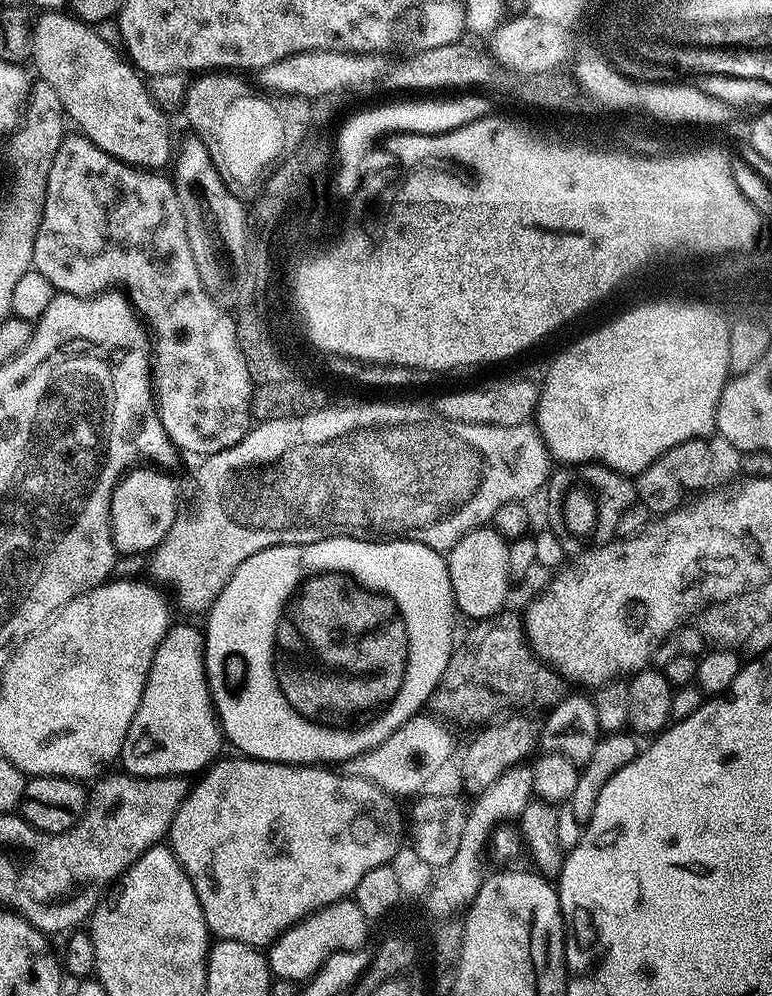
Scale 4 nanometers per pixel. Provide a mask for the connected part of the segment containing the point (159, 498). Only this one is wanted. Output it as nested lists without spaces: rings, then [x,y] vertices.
[[[136,466],[120,477],[112,489],[110,522],[112,545],[117,553],[151,553],[166,538],[178,507],[176,484],[167,476],[167,471],[156,466]]]

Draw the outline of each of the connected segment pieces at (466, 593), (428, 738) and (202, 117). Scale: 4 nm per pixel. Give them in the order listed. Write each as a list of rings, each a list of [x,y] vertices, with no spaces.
[[[485,526],[468,532],[453,548],[448,549],[448,573],[452,587],[452,599],[456,602],[457,613],[461,617],[469,616],[469,621],[477,622],[496,615],[505,607],[510,581],[509,541],[499,536],[495,528]]]
[[[417,714],[402,722],[402,726],[398,726],[398,730],[394,730],[394,734],[386,738],[386,742],[382,742],[372,751],[355,756],[353,760],[343,761],[343,771],[347,775],[361,776],[371,784],[377,784],[382,791],[396,798],[408,796],[411,792],[423,793],[428,788],[427,784],[447,766],[448,759],[456,748],[452,741],[452,732],[446,726],[448,724],[435,715],[424,715]]]
[[[210,70],[197,75],[193,80],[195,80],[193,83],[191,81],[187,85],[182,101],[186,120],[194,130],[193,135],[206,146],[212,163],[224,181],[237,186],[236,184],[246,184],[252,178],[255,179],[259,175],[257,166],[260,160],[266,160],[266,158],[256,158],[256,154],[268,156],[268,154],[274,154],[280,146],[280,122],[276,120],[275,112],[272,112],[272,108],[262,100],[256,100],[256,95],[252,98],[240,96],[246,92],[248,80],[239,73],[230,70]]]

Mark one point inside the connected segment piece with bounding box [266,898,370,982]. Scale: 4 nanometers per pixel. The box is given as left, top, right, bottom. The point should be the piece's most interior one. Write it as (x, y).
(302, 949)

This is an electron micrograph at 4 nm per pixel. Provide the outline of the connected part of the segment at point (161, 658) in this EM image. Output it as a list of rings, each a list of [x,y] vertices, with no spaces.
[[[173,623],[154,654],[154,662],[150,666],[150,674],[142,690],[140,705],[134,714],[134,722],[130,722],[130,730],[118,757],[119,763],[124,763],[123,771],[130,776],[187,777],[188,772],[203,773],[204,769],[221,755],[220,740],[222,744],[220,725],[204,673],[204,633],[197,625],[195,628],[192,624]]]

